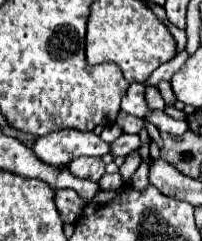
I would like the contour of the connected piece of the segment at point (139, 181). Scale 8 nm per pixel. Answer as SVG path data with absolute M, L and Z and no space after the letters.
M143 160L143 162L141 162L141 166L135 170L135 174L131 176L129 184L131 184L131 186L136 190L145 189L145 186L149 184L149 180L147 180L147 172L149 172L149 162L147 162L147 160Z

